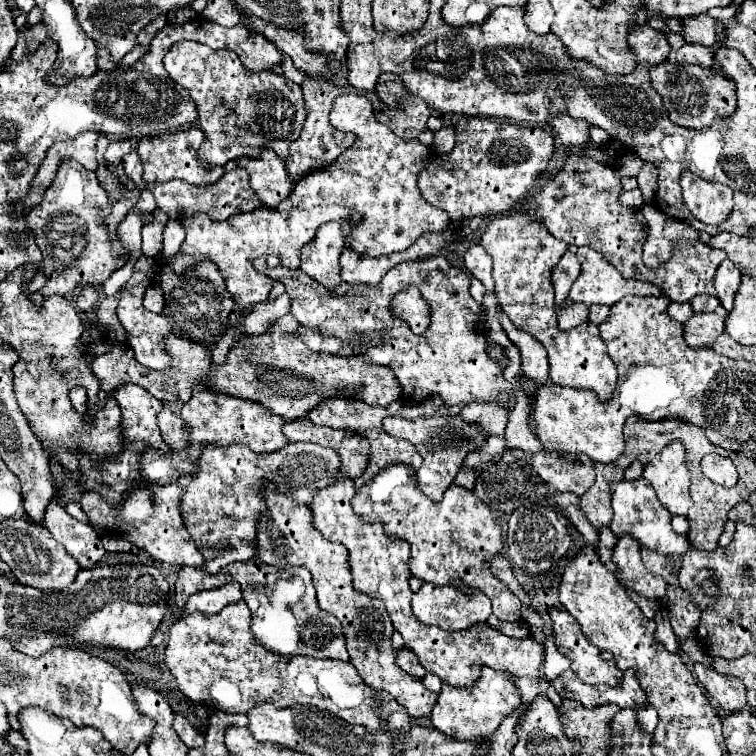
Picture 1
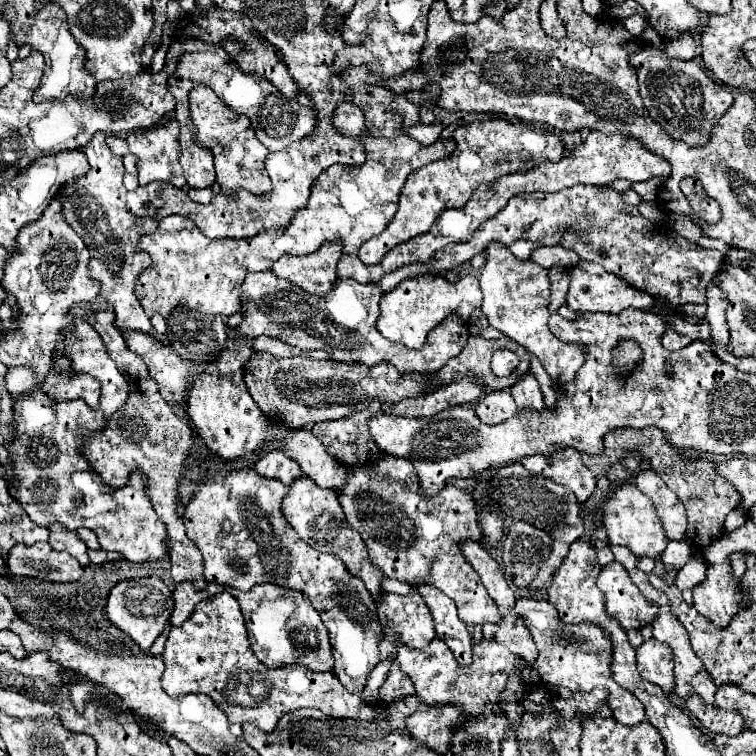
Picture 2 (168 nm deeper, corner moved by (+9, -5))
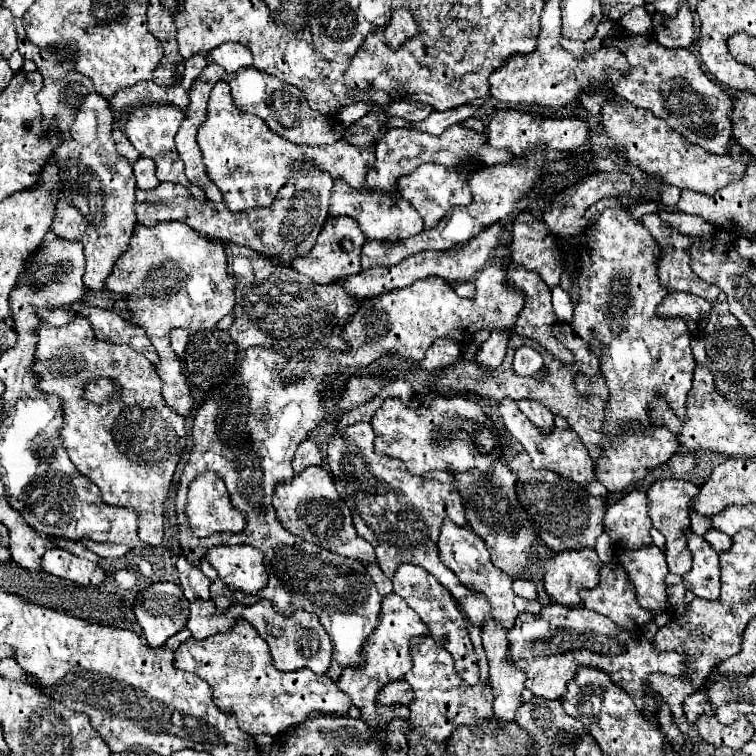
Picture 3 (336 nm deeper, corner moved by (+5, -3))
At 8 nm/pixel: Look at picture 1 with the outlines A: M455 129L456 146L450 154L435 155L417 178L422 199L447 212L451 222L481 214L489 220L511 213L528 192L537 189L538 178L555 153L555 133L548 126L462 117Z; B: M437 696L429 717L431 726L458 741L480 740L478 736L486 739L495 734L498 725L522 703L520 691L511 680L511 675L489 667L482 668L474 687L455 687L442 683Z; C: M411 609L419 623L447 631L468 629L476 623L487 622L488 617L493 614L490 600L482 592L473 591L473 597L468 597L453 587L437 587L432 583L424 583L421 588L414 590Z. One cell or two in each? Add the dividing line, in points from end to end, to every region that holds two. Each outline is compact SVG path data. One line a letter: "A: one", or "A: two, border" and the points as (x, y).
A: one
B: one
C: one

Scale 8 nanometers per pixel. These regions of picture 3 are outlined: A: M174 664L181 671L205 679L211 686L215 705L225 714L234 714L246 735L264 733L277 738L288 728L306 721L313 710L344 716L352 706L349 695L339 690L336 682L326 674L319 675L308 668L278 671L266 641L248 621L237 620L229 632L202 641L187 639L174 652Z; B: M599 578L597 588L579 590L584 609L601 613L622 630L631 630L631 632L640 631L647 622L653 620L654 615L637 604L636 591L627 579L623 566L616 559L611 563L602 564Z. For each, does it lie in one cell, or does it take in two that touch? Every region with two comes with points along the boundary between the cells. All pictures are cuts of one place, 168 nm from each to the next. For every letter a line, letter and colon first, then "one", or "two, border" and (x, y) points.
A: one
B: one

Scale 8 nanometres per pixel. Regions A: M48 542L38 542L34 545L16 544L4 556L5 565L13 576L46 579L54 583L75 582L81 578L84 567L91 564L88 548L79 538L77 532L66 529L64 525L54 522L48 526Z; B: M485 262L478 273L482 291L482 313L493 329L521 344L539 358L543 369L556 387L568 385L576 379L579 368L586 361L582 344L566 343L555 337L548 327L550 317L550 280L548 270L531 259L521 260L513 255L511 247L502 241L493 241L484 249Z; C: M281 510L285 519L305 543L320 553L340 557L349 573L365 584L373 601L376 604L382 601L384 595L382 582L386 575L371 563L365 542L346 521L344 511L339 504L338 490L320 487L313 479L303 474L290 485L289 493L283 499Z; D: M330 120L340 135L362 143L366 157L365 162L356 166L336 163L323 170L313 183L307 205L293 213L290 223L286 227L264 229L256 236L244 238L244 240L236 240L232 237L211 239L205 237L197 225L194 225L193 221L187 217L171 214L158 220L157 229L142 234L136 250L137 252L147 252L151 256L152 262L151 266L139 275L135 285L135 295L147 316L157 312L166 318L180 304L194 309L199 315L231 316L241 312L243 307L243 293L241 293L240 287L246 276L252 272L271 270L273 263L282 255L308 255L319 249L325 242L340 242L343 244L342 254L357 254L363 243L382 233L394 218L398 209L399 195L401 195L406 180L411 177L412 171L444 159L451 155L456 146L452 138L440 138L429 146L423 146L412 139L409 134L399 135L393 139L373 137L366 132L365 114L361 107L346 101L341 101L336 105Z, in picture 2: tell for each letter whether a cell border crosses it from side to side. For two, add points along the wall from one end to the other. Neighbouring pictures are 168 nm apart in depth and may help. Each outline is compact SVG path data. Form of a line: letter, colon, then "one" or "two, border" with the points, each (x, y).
A: two, border (48, 542), (52, 548), (68, 552), (83, 568)
B: one
C: one
D: one

